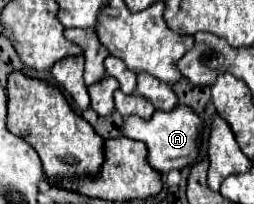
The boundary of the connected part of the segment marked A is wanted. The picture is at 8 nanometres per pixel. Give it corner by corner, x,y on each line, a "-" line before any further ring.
178,105
172,111
154,111
154,115
146,119
138,119
138,115
130,115
124,119
120,133
124,137
146,143
148,147
148,163
160,173
182,169
184,165
192,165
198,157
198,131
204,127
202,119
186,105

